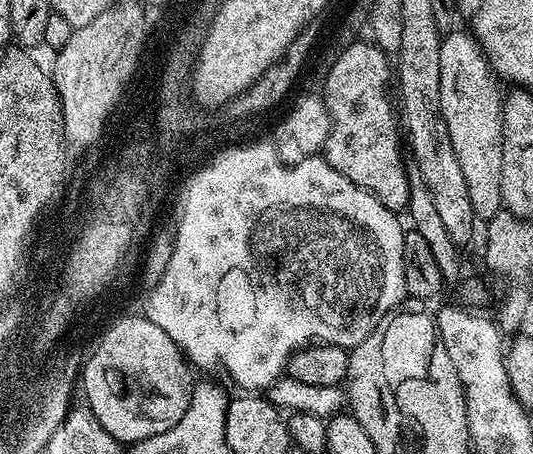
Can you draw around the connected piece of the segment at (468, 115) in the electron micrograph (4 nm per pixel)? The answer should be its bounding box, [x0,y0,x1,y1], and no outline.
[439,28,503,222]

